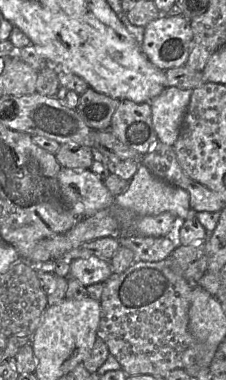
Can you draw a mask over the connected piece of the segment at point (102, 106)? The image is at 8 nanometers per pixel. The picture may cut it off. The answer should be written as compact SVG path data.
M89 87L79 96L75 110L91 129L105 131L110 128L112 116L119 102L120 100L99 93Z

